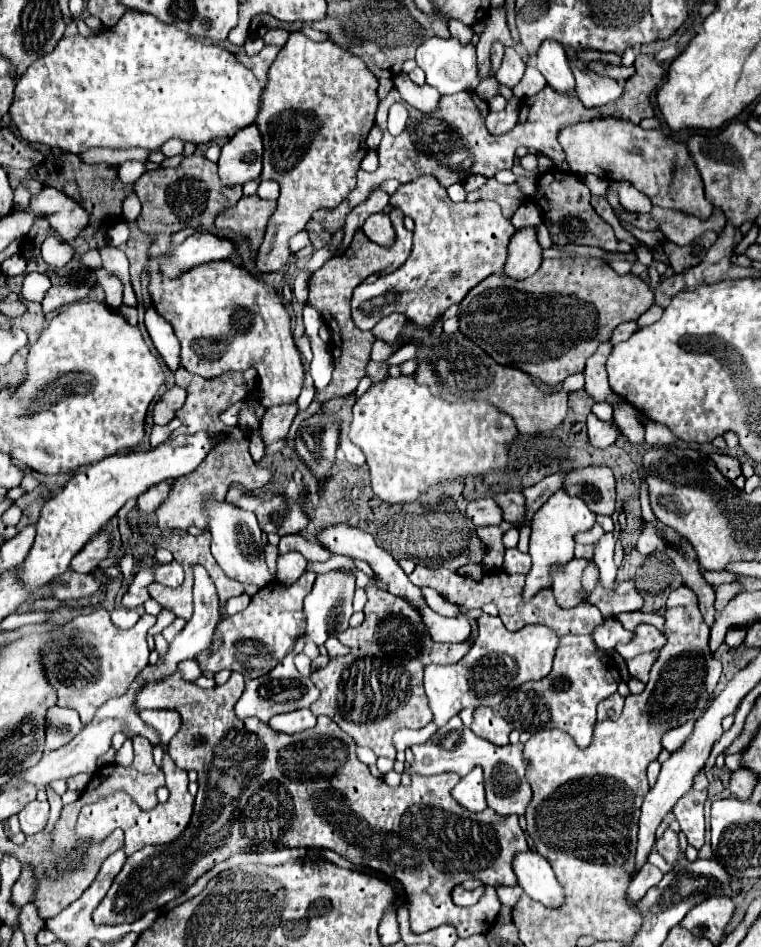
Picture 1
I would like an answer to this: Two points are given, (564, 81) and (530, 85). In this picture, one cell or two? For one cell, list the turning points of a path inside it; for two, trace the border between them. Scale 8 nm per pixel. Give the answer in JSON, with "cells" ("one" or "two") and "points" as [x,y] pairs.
{"cells":"two","points":[[532,62],[537,67],[537,70],[539,70],[539,72],[545,77],[547,85]]}

